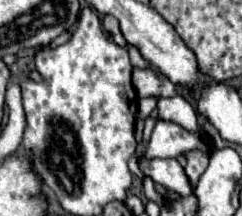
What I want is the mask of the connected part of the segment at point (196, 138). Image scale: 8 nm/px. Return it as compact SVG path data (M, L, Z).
M158 120L152 132L152 138L146 146L148 158L178 158L190 150L208 152L208 142L200 132L188 132L174 122Z

